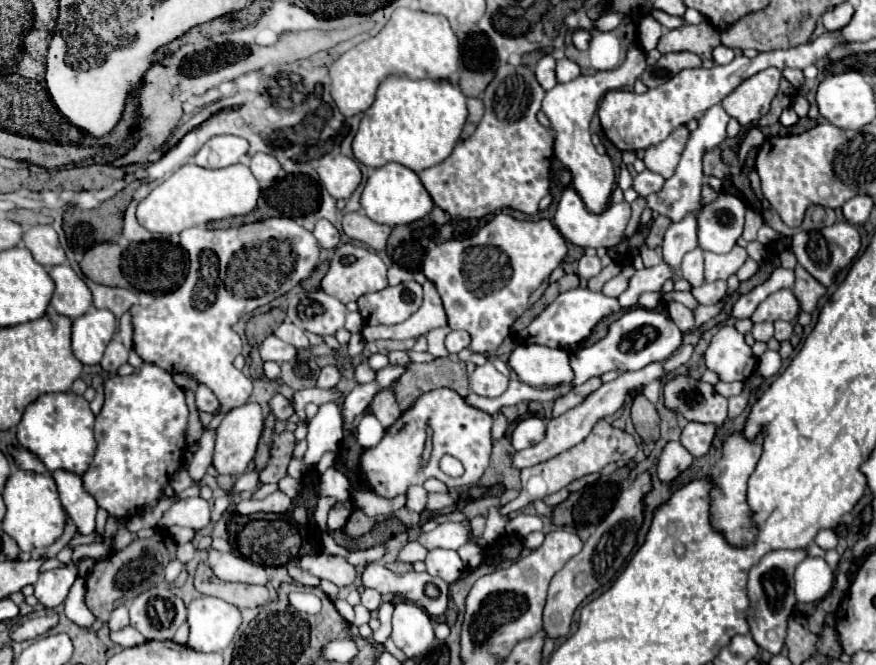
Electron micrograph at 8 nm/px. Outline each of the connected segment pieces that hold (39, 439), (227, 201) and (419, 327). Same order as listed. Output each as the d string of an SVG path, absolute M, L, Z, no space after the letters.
M71 391L47 393L27 405L21 423L17 425L17 441L21 447L39 455L49 471L65 469L83 475L89 469L97 447L93 437L93 421L95 417L83 397L73 395Z
M187 163L179 167L167 181L157 185L137 207L139 223L153 233L179 245L183 229L205 225L215 219L247 215L257 207L257 199L261 195L259 181L251 173L251 169L243 163L229 165L223 169L205 169L195 163Z
M431 281L423 283L425 297L423 305L419 307L417 313L413 313L407 321L397 323L397 325L367 325L363 327L363 337L365 341L377 341L377 339L397 339L405 341L411 337L421 337L429 333L435 327L445 327L447 325L447 313L443 309L441 297Z

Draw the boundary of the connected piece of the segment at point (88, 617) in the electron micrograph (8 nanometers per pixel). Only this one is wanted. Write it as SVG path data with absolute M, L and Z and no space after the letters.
M77 577L77 581L73 583L73 587L69 591L69 597L65 599L65 615L73 623L77 623L79 627L91 627L97 621L95 615L85 605L85 583L83 583L83 577Z

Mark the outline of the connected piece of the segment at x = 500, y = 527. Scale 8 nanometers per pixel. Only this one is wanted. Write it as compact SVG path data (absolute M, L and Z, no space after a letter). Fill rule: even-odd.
M493 507L491 511L489 511L489 515L487 515L487 529L485 529L485 533L483 533L483 539L487 541L487 543L493 543L493 541L497 541L499 537L503 537L505 535L505 523L507 523L509 519L501 519L499 515L497 515L497 509Z

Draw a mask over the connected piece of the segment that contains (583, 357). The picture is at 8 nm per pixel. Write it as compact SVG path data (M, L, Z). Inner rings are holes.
M643 307L629 309L621 319L609 325L607 337L571 355L571 365L575 371L573 385L581 385L591 377L601 377L607 371L637 371L653 361L665 361L681 347L681 343L683 333L667 315Z

